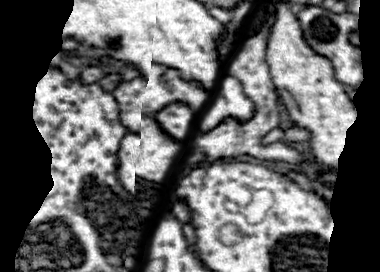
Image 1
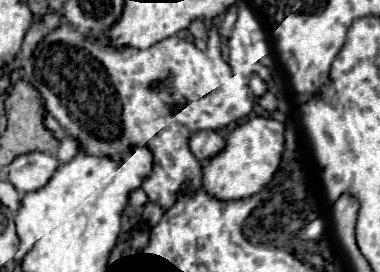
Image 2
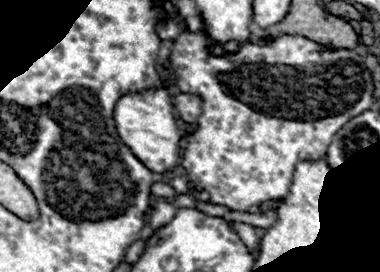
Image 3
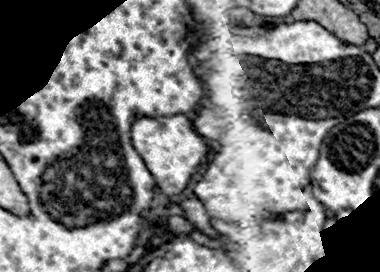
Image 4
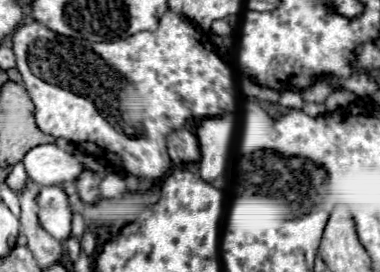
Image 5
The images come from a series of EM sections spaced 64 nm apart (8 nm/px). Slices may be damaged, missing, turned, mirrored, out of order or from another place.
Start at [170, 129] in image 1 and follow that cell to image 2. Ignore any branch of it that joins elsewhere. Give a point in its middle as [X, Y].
[206, 145]

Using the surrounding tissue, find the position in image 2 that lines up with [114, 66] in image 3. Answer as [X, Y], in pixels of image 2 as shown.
[208, 221]

